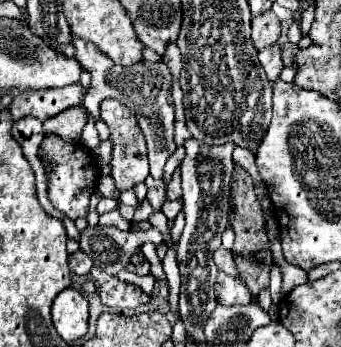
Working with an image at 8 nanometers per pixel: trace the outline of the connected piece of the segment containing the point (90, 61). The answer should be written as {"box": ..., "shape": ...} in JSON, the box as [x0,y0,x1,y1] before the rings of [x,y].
{"box":[73,38,177,180],"shape":[[[73,38],[73,48],[77,52],[77,60],[81,60],[83,68],[91,74],[91,86],[83,100],[83,106],[91,112],[94,121],[97,121],[100,118],[98,108],[101,100],[105,100],[105,98],[121,100],[135,114],[139,128],[147,140],[147,157],[149,166],[151,166],[151,176],[155,180],[163,180],[165,162],[177,148],[177,144],[173,140],[175,116],[173,116],[173,102],[171,102],[171,74],[169,74],[167,64],[163,60],[161,62],[143,60],[135,66],[121,68],[121,66],[113,64],[105,54],[101,54],[97,50],[95,44],[91,44],[87,40]]]}

